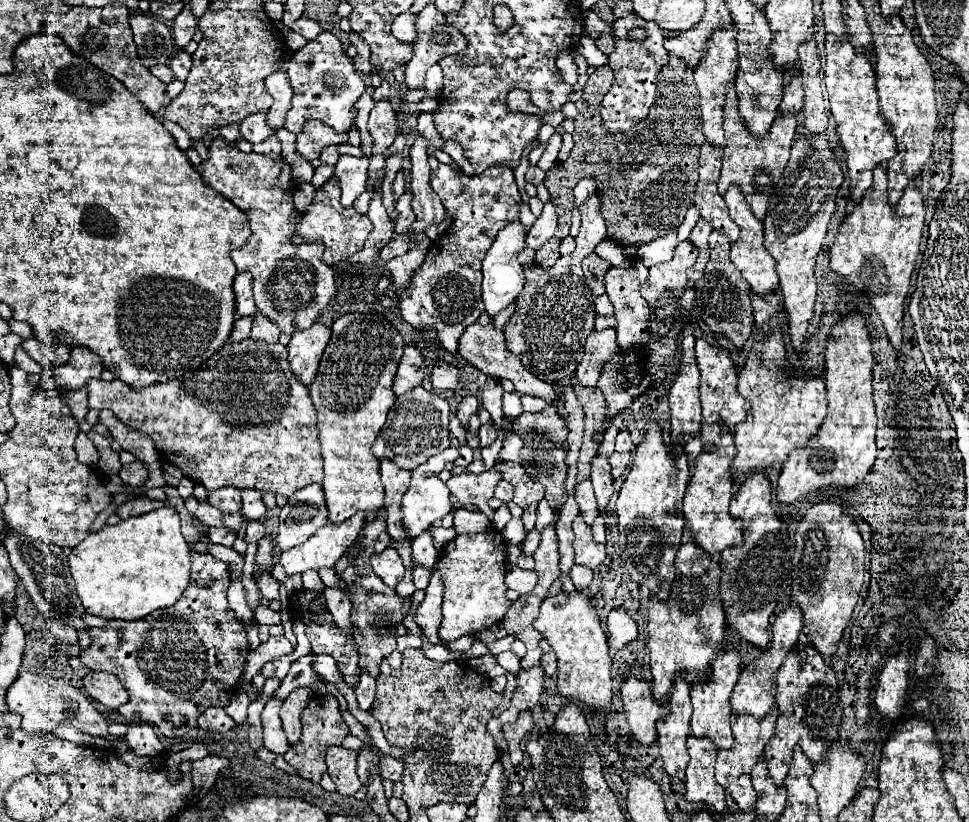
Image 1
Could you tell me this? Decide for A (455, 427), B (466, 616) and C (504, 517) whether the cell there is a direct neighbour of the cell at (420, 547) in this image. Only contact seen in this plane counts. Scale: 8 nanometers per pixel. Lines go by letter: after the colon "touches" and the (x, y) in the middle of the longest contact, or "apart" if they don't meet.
A: apart
B: touches (435, 561)
C: apart

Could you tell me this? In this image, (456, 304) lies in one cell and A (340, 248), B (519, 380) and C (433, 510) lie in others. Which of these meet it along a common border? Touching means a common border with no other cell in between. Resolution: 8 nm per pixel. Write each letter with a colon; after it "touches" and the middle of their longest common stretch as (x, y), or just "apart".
A: apart
B: touches (465, 329)
C: apart

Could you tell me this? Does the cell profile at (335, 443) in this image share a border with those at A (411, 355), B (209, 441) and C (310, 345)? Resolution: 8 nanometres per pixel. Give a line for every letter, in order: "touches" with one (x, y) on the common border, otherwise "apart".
A: touches (396, 370)
B: touches (318, 433)
C: touches (321, 357)

